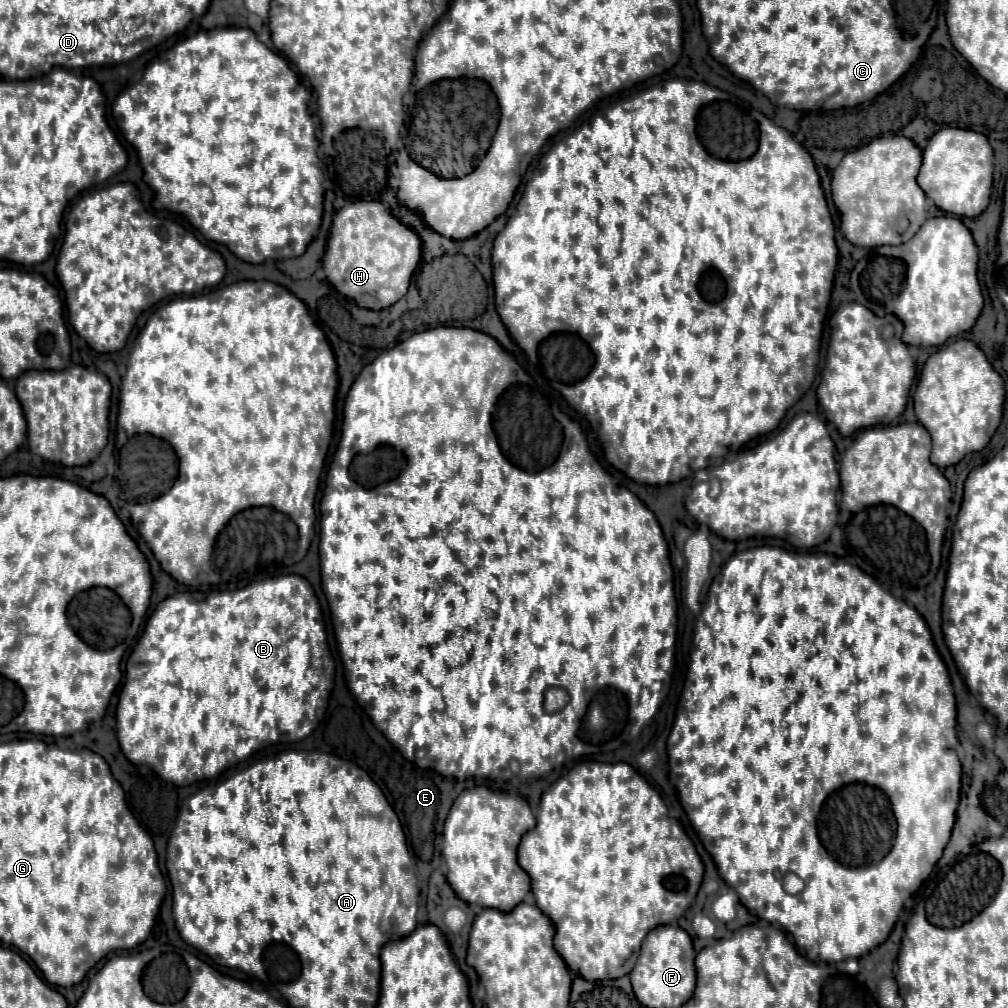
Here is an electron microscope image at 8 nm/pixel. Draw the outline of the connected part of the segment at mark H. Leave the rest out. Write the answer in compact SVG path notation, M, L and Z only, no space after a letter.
M354 201L342 207L332 223L324 255L326 279L366 309L386 309L410 287L422 255L422 239L390 213L380 201Z

